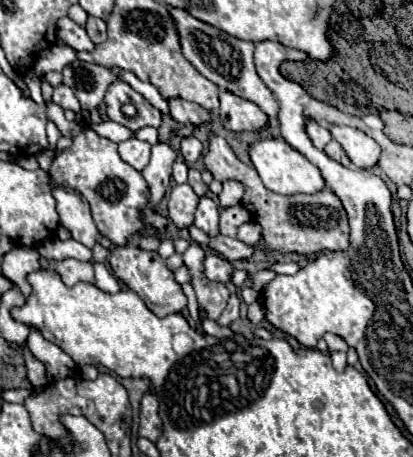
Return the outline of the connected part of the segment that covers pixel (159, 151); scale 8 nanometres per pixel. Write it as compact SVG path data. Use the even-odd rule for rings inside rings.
M158 141L152 145L152 157L150 163L142 169L144 179L150 185L150 207L156 207L160 199L164 197L168 185L170 185L170 173L172 173L172 163L178 157L178 149L174 149L166 141Z

